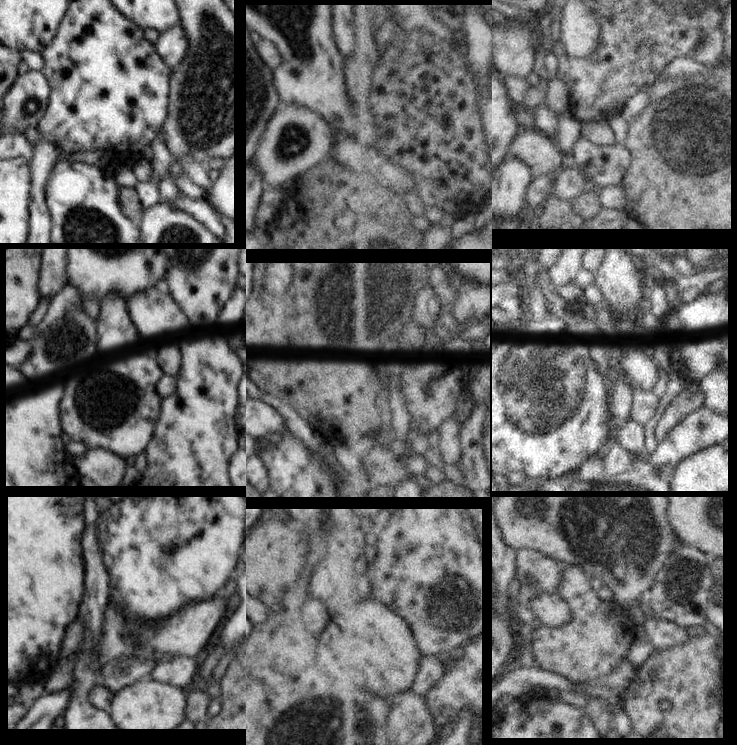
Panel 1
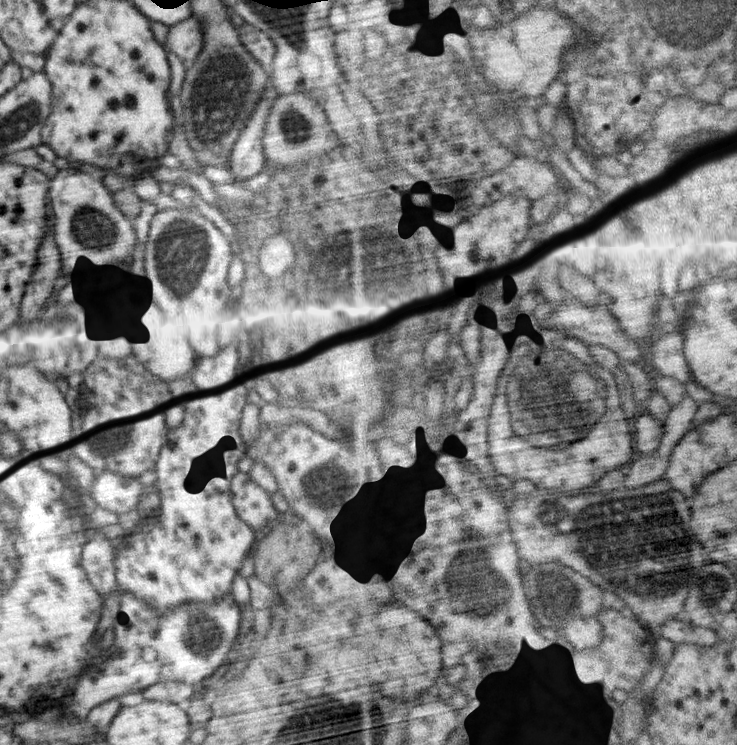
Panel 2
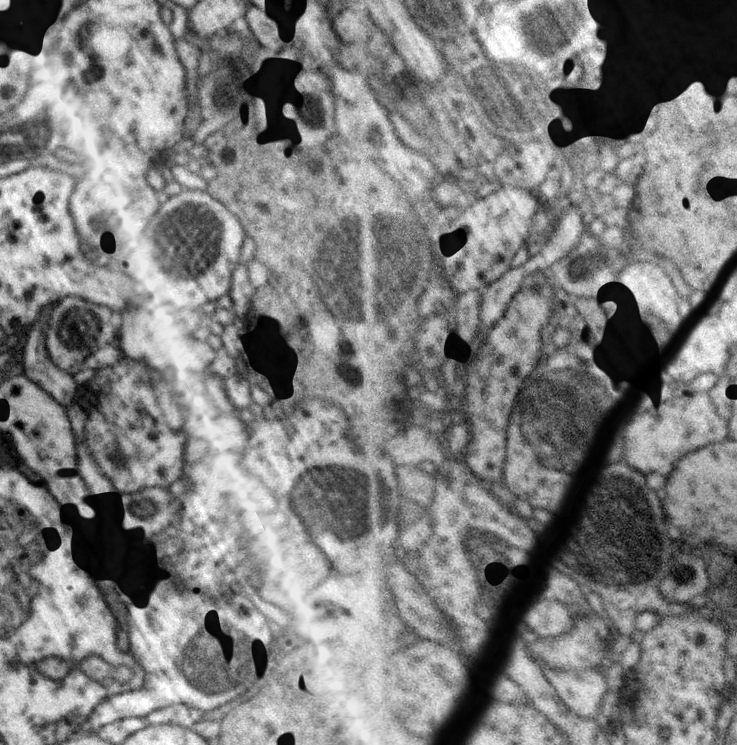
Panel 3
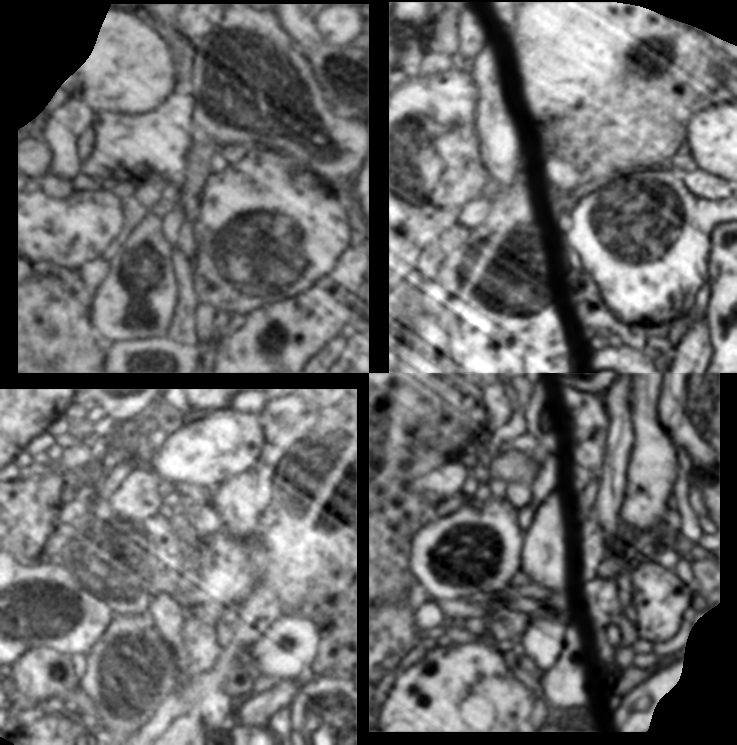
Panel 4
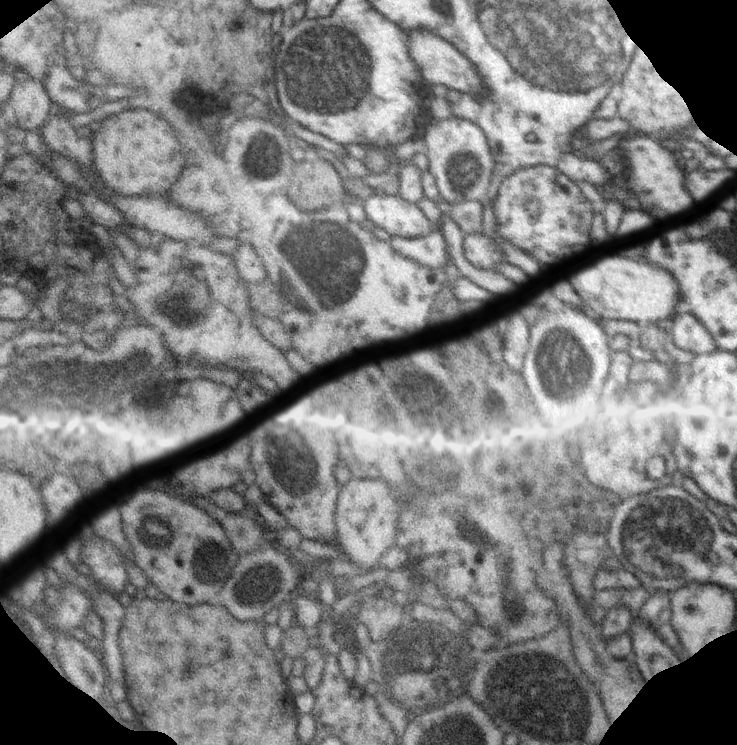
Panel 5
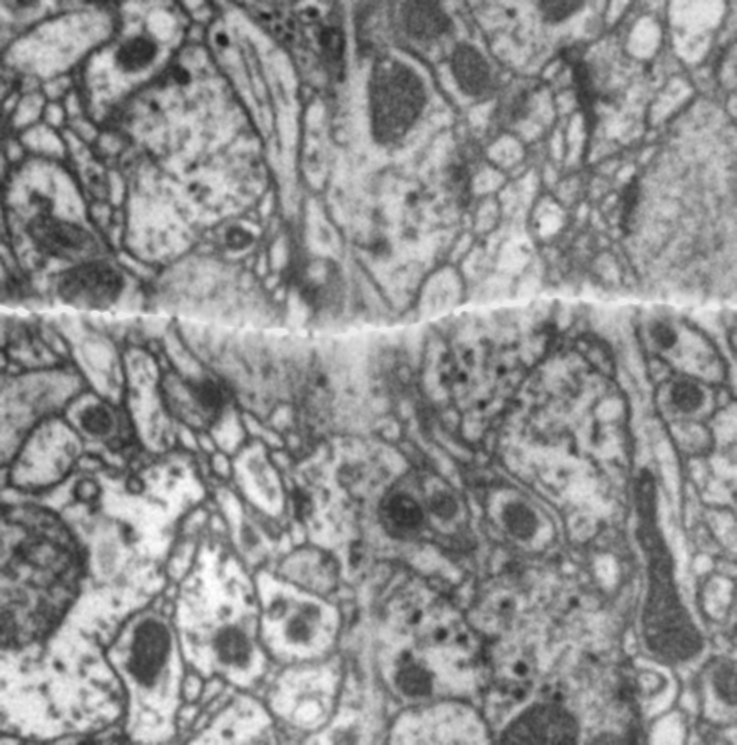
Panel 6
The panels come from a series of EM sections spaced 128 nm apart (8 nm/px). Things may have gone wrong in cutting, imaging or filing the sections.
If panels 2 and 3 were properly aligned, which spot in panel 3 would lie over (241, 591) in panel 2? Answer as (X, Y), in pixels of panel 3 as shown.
(252, 614)

